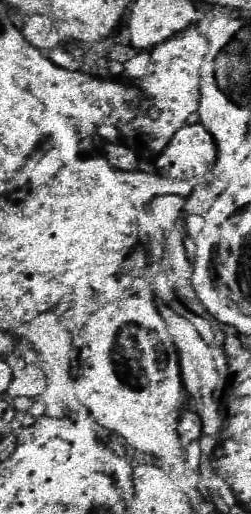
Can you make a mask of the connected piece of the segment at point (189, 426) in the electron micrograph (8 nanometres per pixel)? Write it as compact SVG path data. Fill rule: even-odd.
M189 412L181 418L179 422L179 434L183 438L183 442L193 442L193 440L199 440L201 434L203 434L203 422L201 418L195 414L195 412Z

